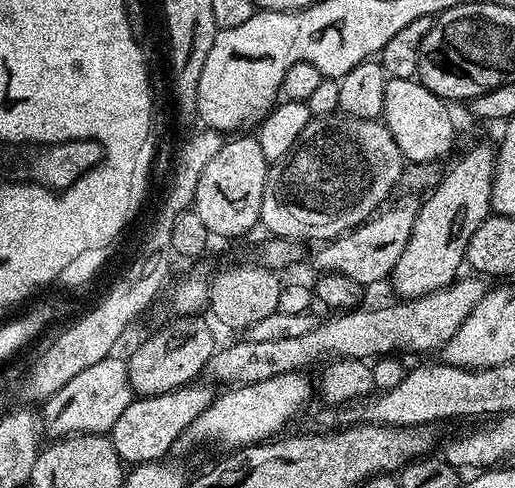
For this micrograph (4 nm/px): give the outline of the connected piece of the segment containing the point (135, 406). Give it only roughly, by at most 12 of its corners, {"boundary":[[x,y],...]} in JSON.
{"boundary":[[201,382],[135,397],[107,432],[122,464],[168,456],[213,403]]}

